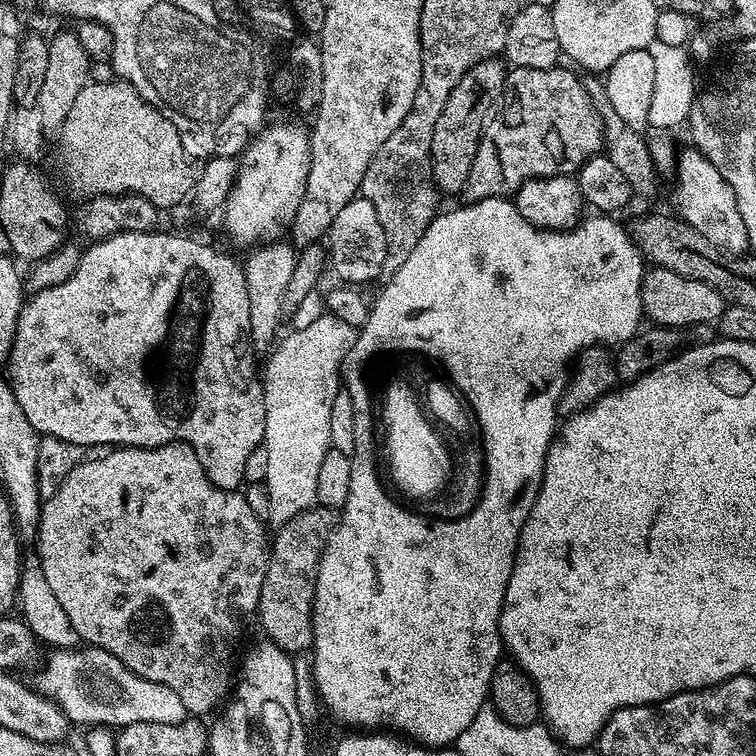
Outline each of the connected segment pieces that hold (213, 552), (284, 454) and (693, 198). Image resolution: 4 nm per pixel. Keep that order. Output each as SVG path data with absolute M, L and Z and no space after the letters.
M173 442L159 444L156 448L116 446L105 452L108 453L97 460L84 460L77 468L69 467L67 476L56 486L55 492L43 501L38 555L42 572L46 574L46 582L49 583L50 590L54 590L58 602L62 602L62 608L66 610L81 641L112 652L134 675L150 682L158 682L162 686L170 686L170 690L174 690L178 698L182 698L185 713L204 714L200 712L208 712L216 707L219 709L234 684L232 671L235 673L238 668L236 651L244 636L244 623L247 622L248 615L251 612L253 615L260 606L262 582L266 578L270 551L269 537L264 537L264 528L260 525L263 524L261 517L250 510L250 502L246 502L243 491L216 488L210 483L196 449L189 444Z
M327 314L288 335L269 353L262 372L266 402L266 430L262 447L268 451L266 478L271 519L283 522L316 504L318 466L330 447L330 414L340 387L340 375L357 329Z
M688 146L678 158L680 182L676 186L676 202L680 206L679 219L685 220L702 238L706 238L721 253L729 257L740 256L749 251L746 222L742 222L742 214L738 210L738 202L734 198L734 190L718 174L718 170L696 149Z

